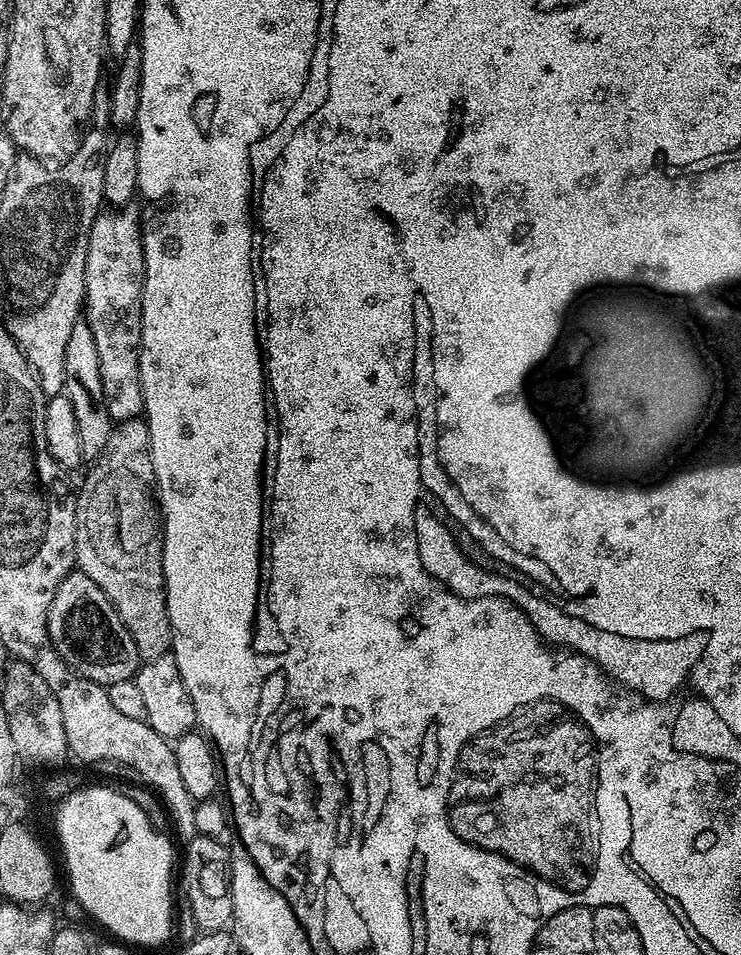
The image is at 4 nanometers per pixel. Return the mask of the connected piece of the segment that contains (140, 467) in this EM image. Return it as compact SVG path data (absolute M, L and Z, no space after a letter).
M137 418L134 420L122 420L119 421L113 427L110 438L106 442L106 446L101 450L100 455L95 460L91 461L90 467L92 468L88 472L88 477L84 480L84 485L78 488L78 495L76 496L76 568L79 571L86 574L86 578L90 578L90 582L94 582L94 586L98 586L98 590L102 590L102 594L106 594L106 598L111 604L116 607L118 614L122 618L122 622L126 626L126 630L130 630L130 638L134 638L134 646L138 646L138 654L140 655L141 661L153 660L159 656L169 655L172 646L172 627L170 626L170 614L168 613L168 607L166 606L166 598L164 597L164 537L162 535L162 517L158 511L158 500L154 495L154 485L156 479L154 478L154 466L152 465L152 455L150 454L150 438L148 437L148 421L144 418Z

